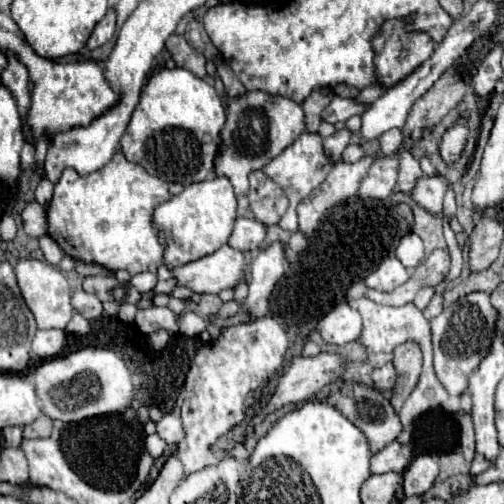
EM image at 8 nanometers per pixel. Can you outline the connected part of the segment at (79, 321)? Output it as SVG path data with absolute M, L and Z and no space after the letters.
M74 314L74 318L70 320L70 324L66 326L66 332L78 336L78 338L86 338L92 332L92 324L82 316L82 314Z

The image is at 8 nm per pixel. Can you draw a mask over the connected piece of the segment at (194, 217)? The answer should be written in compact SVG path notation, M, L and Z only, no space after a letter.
M224 176L190 184L178 196L172 196L168 202L160 204L154 210L154 226L158 232L164 232L164 236L174 242L174 244L166 244L164 264L170 268L178 268L182 264L194 262L218 250L230 238L236 212L238 212L236 194L230 180Z

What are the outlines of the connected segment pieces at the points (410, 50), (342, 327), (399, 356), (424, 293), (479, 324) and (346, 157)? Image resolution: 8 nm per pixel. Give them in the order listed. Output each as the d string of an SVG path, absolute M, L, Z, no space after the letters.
M388 20L382 24L380 34L372 40L376 58L376 78L378 82L382 82L384 86L392 86L396 82L400 82L402 78L406 78L414 68L418 68L424 60L428 60L436 48L436 44L432 42L432 38L428 34L420 34L420 32L406 32L404 30L404 20Z
M340 304L318 322L318 330L324 342L344 346L356 342L362 334L362 316L358 316L358 310L348 304Z
M408 340L406 344L400 344L394 350L394 366L398 370L398 378L396 378L396 386L392 390L390 402L394 410L400 412L404 400L416 388L422 372L422 350L418 348L418 344L414 344L414 340Z
M422 286L422 288L418 290L416 298L414 298L414 304L416 304L420 310L424 310L424 308L428 306L428 302L430 302L432 296L434 296L434 286Z
M472 292L452 306L444 308L440 316L432 318L432 342L434 342L434 370L440 384L452 396L468 392L468 378L482 362L482 356L490 352L490 340L494 340L494 324L498 320L496 308L490 304L490 294Z
M350 144L342 154L344 162L358 162L360 158L364 158L364 148L358 144Z

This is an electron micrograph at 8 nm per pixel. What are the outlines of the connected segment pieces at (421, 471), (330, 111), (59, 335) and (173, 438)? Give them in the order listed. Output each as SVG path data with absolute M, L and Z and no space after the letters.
M423 454L416 456L404 472L404 494L422 496L438 476L438 455Z
M334 96L332 102L326 106L326 110L322 112L322 118L330 124L346 122L354 114L362 116L362 104L366 104L366 102L356 102L356 100L346 100L346 98Z
M38 330L32 342L32 352L40 358L54 358L66 344L64 330Z
M178 410L166 412L162 420L156 424L156 432L168 442L168 444L178 444L186 432L182 432L182 418L178 416Z

